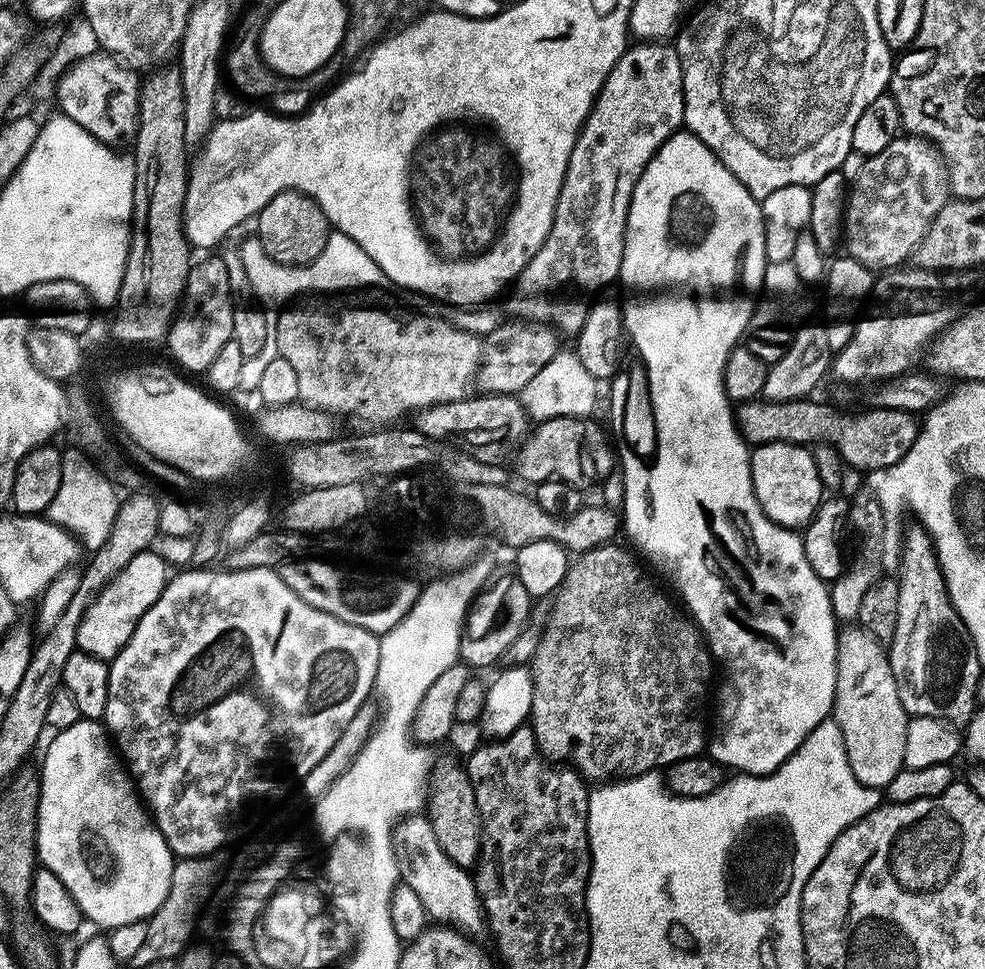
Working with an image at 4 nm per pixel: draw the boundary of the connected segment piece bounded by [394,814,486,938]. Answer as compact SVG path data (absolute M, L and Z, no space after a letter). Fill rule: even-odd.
M409 815L394 829L394 851L405 885L418 894L433 921L455 928L469 938L480 938L486 932L486 917L475 879L469 869L459 868L442 850L427 815Z

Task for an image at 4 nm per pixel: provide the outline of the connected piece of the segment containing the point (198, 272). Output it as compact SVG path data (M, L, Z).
M220 258L202 262L201 265L193 267L187 276L188 285L182 288L184 317L181 320L179 317L168 329L166 347L172 351L173 358L181 364L179 367L185 373L206 374L210 366L214 366L222 346L226 346L226 342L230 342L234 336L235 310L232 308L230 277L227 266Z

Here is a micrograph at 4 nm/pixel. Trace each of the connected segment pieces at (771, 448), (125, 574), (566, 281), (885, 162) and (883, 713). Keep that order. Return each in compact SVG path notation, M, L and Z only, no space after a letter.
M761 444L752 452L752 477L758 502L764 513L783 528L807 528L826 499L822 478L818 478L815 455L799 444Z
M159 551L139 552L134 562L130 562L130 566L126 566L126 570L122 570L114 582L105 586L90 606L78 630L77 649L105 662L115 660L116 655L130 642L130 638L134 638L138 622L142 622L158 598L162 598L169 579L170 569Z
M640 42L629 47L614 66L584 123L584 129L580 131L570 166L566 170L566 182L558 198L550 238L546 238L546 246L538 250L530 266L526 266L511 289L512 301L508 308L517 321L551 325L564 338L580 335L594 301L603 293L600 291L612 283L615 285L620 279L634 190L658 150L684 127L684 71L675 47L668 42Z
M901 135L890 142L890 146L882 150L882 154L867 157L862 174L850 184L848 214L844 218L847 255L862 262L862 266L866 266L874 274L887 274L903 269L915 257L916 249L934 226L934 218L942 214L949 202L948 174L935 147L919 136Z
M861 626L845 627L840 633L838 642L834 722L842 730L842 738L848 751L848 761L860 784L867 788L887 790L894 782L894 778L898 778L898 774L905 771L906 730L909 719L908 711L902 706L902 698L898 698L898 682L894 678L892 661L885 645Z

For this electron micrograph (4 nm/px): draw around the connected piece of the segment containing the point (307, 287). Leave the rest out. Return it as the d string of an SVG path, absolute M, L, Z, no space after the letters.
M338 231L329 235L326 250L322 250L320 257L307 266L285 264L270 258L260 240L254 236L241 244L239 252L257 299L266 306L284 306L305 294L344 294L349 290L376 290L381 287L379 284L385 283L382 270L376 265L374 258L370 258L370 254L366 254L366 250L362 250L362 246L354 242L354 238Z

